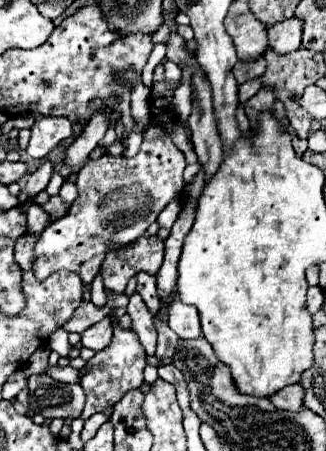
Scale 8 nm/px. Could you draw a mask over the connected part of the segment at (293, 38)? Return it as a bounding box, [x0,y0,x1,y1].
[268,17,302,53]

